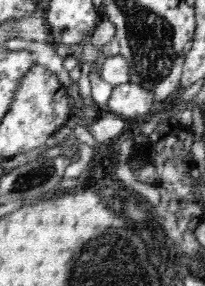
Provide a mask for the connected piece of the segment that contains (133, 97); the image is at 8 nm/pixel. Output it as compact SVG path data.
M128 81L113 87L107 110L124 119L144 116L152 110L154 95L139 84Z

